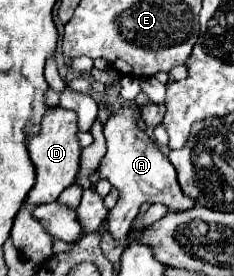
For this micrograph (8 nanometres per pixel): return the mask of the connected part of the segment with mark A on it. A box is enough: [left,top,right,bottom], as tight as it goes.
[99,103,195,241]

